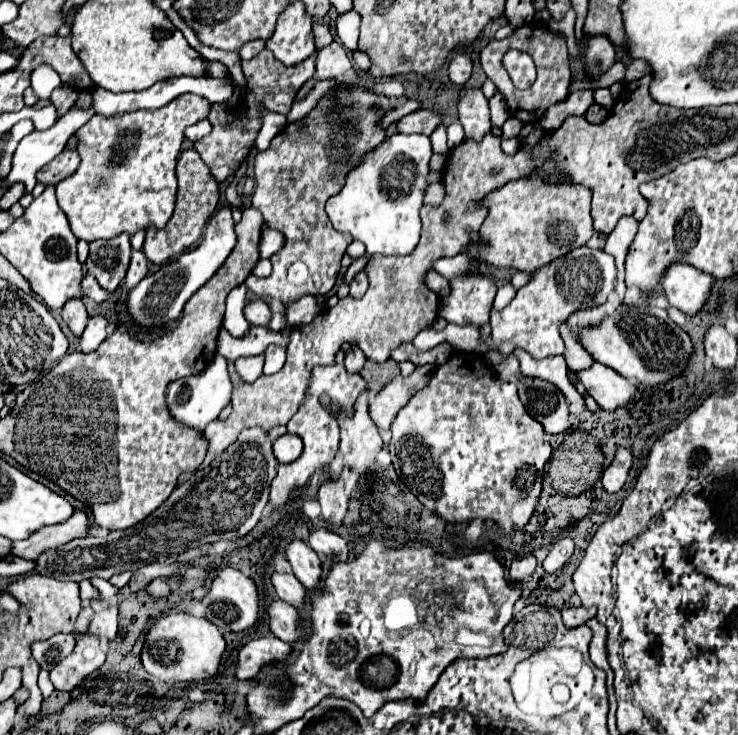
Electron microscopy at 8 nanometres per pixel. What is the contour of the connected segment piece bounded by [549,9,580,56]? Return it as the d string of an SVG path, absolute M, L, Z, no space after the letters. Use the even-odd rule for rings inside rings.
M570 9L563 17L563 20L557 21L553 17L550 17L549 20L549 29L551 31L558 31L564 34L570 56L580 55L575 37L575 19L576 13Z

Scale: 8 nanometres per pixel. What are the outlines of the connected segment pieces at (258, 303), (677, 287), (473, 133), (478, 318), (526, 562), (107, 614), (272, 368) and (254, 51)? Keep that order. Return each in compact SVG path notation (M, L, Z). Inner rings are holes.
M257 298L257 300L251 300L249 306L245 306L245 316L249 318L249 322L253 326L265 326L265 324L269 324L273 312L265 300Z
M673 264L669 266L663 282L663 290L671 306L679 308L687 316L695 316L703 312L715 278L699 272L689 264Z
M467 88L461 92L459 100L459 120L465 128L465 138L479 142L485 134L491 132L491 118L487 98L481 88Z
M465 278L451 282L451 294L441 300L441 316L459 326L471 324L481 328L489 324L497 286L495 282L489 286L487 280L489 278Z
M527 554L527 556L523 556L523 558L513 560L511 570L509 570L509 576L511 576L511 580L513 580L513 582L521 582L521 580L525 580L525 578L533 576L535 566L537 566L535 556L533 556L533 554Z
M91 600L89 606L95 610L95 616L89 624L89 634L99 640L115 640L117 638L117 606L103 608L101 600Z
M269 344L265 350L265 368L263 374L275 374L285 364L285 350L277 344Z
M253 40L253 42L245 44L245 46L239 50L239 56L241 56L241 60L251 60L251 58L257 56L263 48L265 48L265 40Z

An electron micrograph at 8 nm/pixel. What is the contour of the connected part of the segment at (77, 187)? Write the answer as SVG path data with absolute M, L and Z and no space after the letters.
M183 94L163 106L161 110L137 110L133 114L123 114L121 118L101 118L93 116L87 124L77 130L81 146L77 152L81 156L81 166L77 172L57 184L57 200L61 210L65 210L71 230L79 240L109 240L123 232L133 236L135 232L147 232L149 226L157 230L165 228L171 220L177 202L177 158L181 154L181 144L185 140L185 130L199 120L205 120L211 112L211 102L201 96Z

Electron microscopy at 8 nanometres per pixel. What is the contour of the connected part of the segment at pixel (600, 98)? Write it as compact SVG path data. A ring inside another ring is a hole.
M597 88L595 102L597 102L597 104L601 104L601 106L605 106L605 108L613 108L615 98L611 96L611 90L609 90L609 88Z

